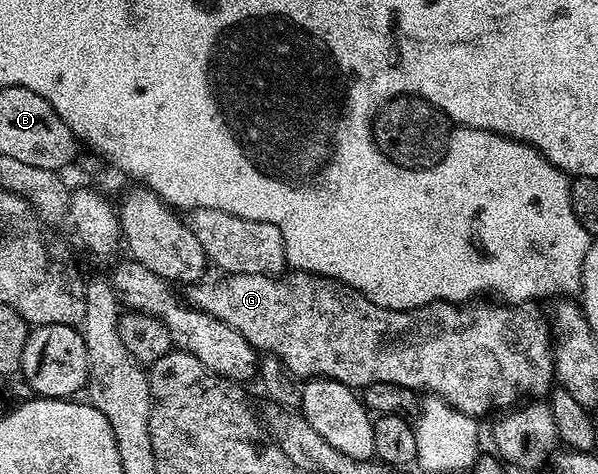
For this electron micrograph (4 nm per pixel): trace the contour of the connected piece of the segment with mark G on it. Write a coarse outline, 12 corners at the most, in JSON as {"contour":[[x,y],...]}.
{"contour":[[316,273],[190,284],[298,379],[484,418],[555,385],[509,303],[384,309]]}

